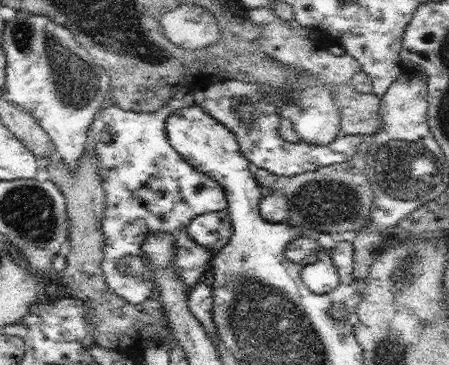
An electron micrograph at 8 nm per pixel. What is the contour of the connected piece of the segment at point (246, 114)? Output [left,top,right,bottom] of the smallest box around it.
[194,80,363,176]

